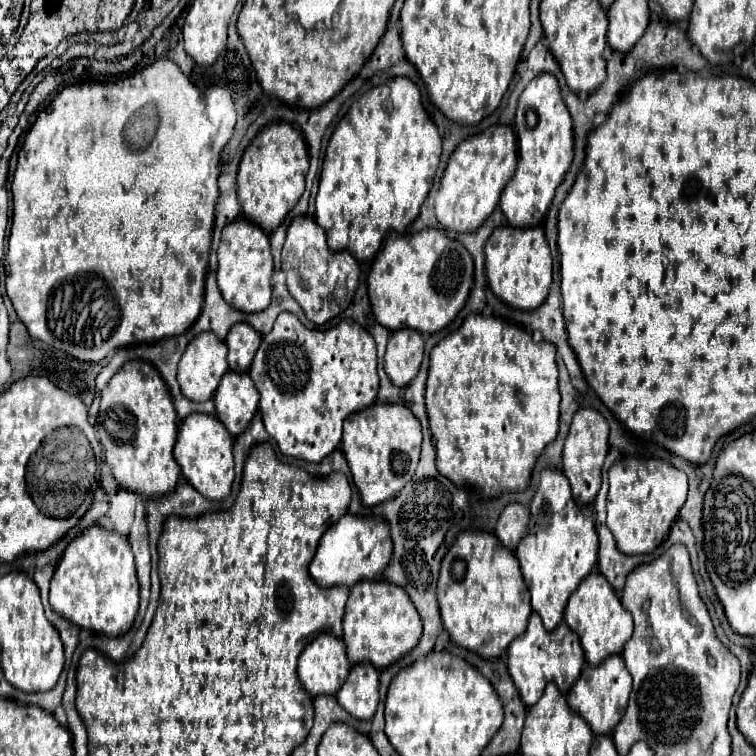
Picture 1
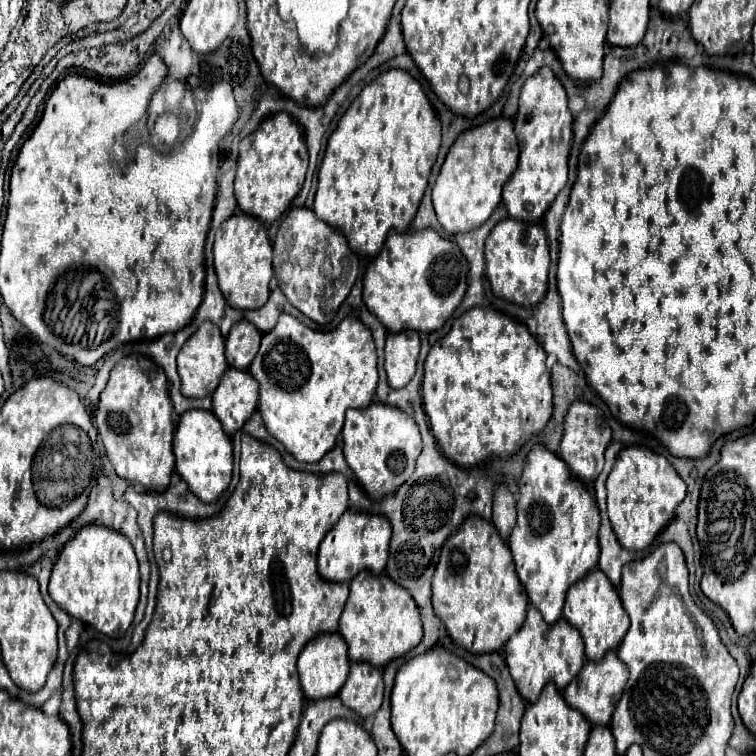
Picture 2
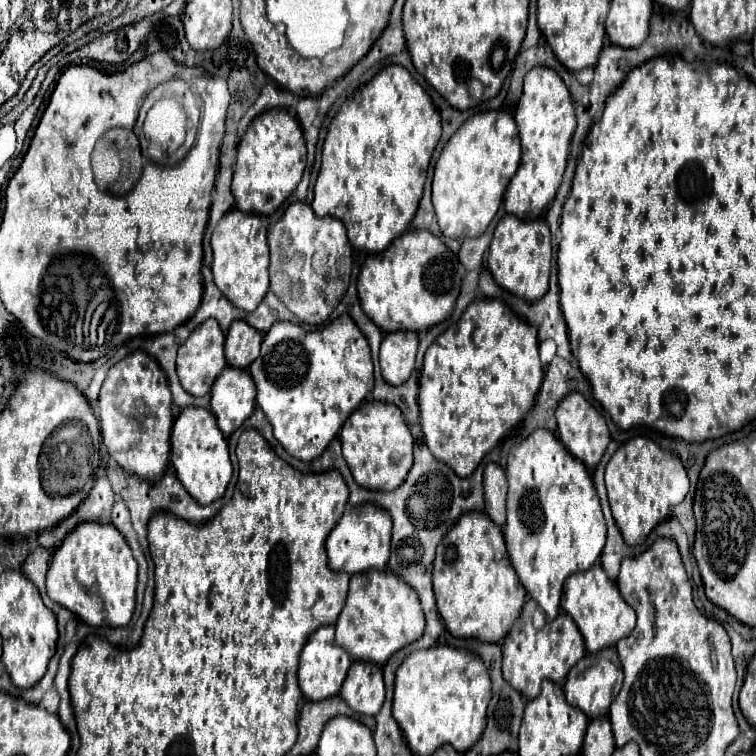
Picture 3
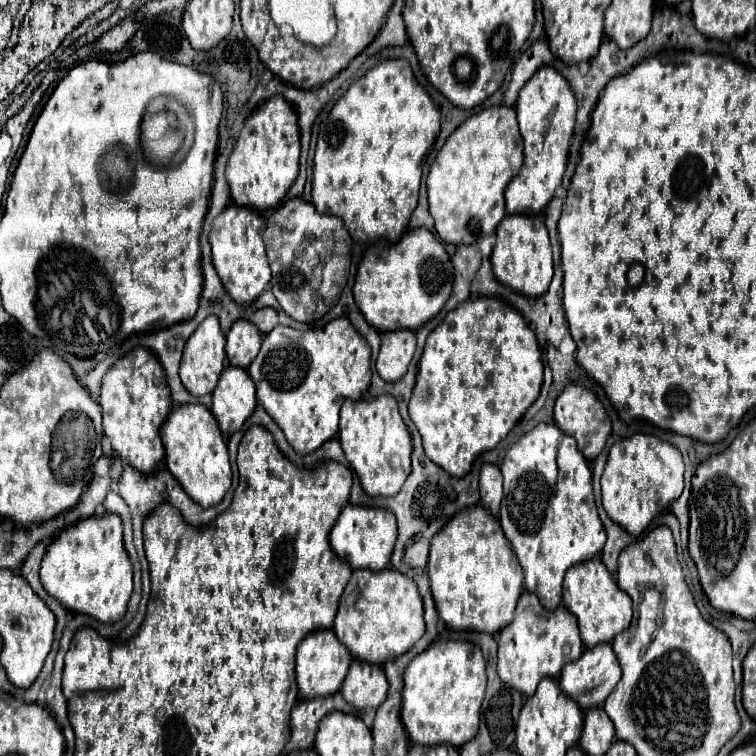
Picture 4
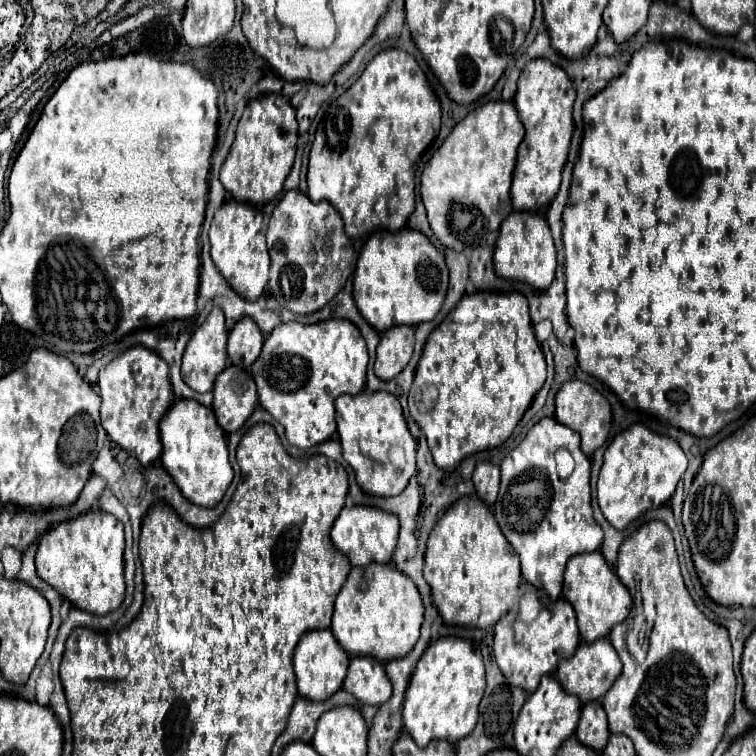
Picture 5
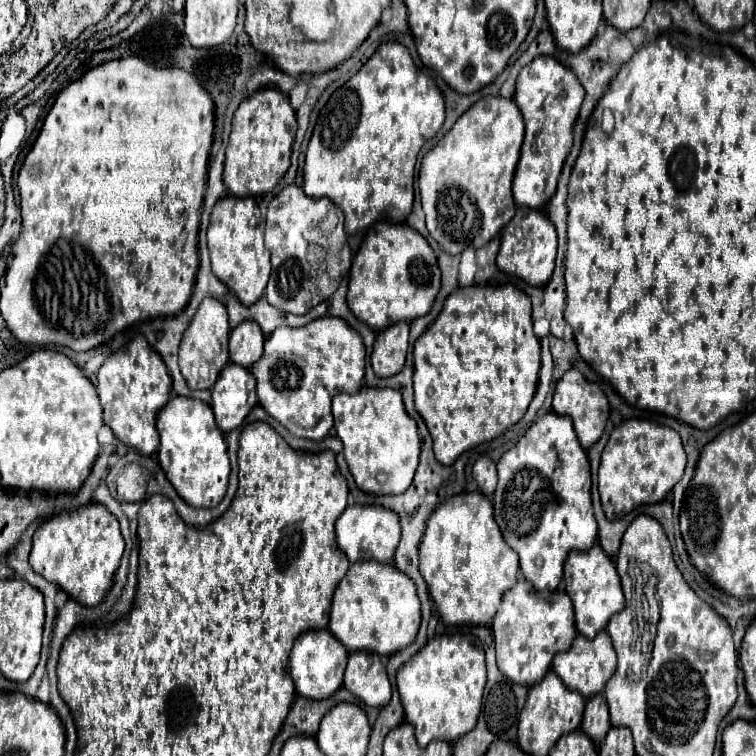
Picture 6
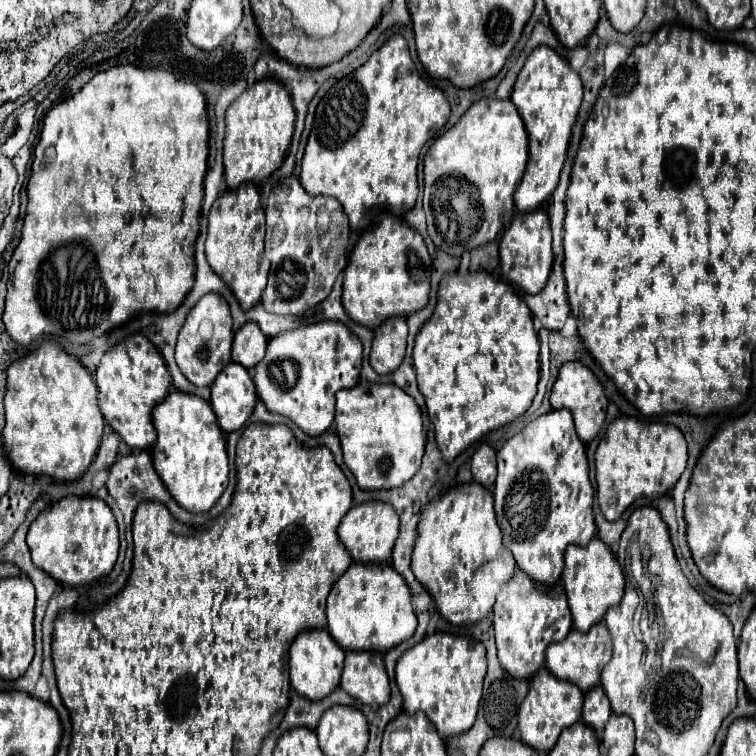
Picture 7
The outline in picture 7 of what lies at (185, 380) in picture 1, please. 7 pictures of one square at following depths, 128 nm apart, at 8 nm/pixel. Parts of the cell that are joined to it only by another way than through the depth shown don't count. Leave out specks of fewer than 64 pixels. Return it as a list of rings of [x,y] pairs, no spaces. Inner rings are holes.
[[[206,294],[188,314],[176,342],[176,364],[182,374],[196,386],[210,386],[220,370],[230,362],[234,330],[228,302],[220,294]]]

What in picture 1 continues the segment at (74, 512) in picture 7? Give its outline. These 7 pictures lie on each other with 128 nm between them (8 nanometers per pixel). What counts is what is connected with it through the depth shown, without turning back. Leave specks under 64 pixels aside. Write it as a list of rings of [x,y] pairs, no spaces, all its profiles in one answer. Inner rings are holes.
[[[90,526],[64,550],[50,582],[50,606],[80,628],[110,638],[124,636],[138,612],[138,580],[128,538],[102,526]]]

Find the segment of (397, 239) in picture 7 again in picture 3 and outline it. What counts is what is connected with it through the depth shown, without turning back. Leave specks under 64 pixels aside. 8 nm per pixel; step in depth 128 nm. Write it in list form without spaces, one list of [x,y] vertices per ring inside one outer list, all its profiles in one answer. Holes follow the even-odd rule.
[[[408,230],[384,252],[368,256],[356,288],[366,316],[384,332],[426,330],[452,312],[460,292],[458,258],[428,230]]]

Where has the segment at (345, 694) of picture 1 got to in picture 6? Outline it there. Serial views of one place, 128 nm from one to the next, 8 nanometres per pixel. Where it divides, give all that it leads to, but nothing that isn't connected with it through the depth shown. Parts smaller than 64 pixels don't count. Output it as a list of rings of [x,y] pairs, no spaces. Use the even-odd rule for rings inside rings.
[[[352,652],[348,658],[344,688],[366,706],[382,708],[390,700],[390,682],[382,658],[376,652]]]

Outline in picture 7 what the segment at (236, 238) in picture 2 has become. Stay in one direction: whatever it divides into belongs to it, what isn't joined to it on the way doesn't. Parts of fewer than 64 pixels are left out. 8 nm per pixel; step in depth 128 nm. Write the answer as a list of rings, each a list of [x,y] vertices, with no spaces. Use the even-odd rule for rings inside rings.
[[[242,184],[236,188],[236,192],[228,190],[220,194],[216,204],[210,208],[206,258],[226,286],[232,288],[242,310],[250,310],[260,302],[270,270],[270,262],[264,256],[264,210],[254,184]],[[236,192],[240,192],[240,200]]]

